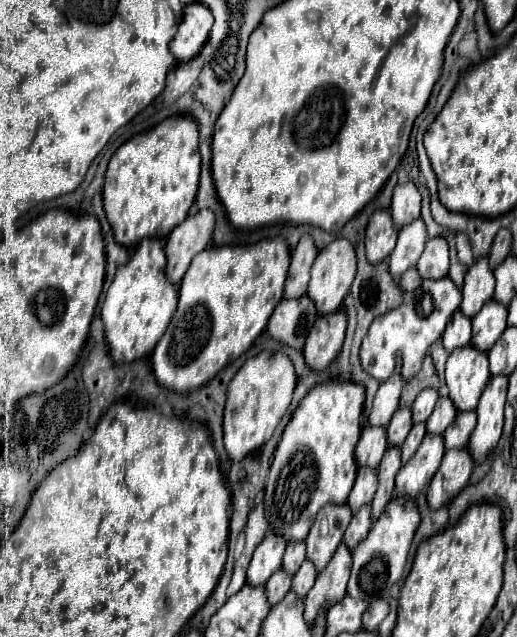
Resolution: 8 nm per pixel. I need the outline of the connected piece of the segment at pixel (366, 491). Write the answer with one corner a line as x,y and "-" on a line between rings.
361,466
359,472
357,472
357,480
355,480
355,486
349,494
349,500
347,504
351,506
353,512
357,512
363,504
371,504
373,496
375,496
375,490
377,490
377,472
371,470
369,466

